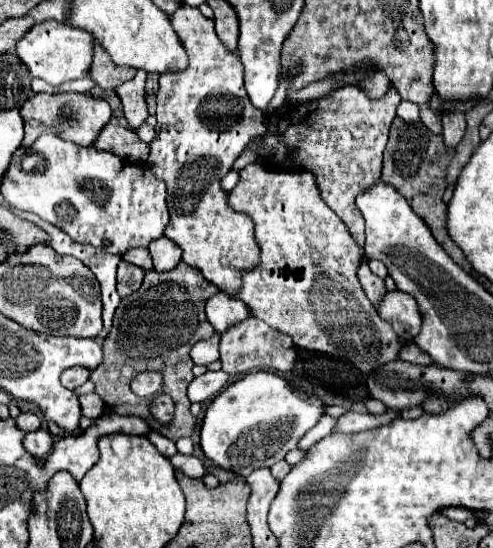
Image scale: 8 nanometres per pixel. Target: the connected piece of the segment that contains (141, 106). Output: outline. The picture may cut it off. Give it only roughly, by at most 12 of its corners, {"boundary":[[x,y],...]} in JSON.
{"boundary":[[146,72],[120,84],[114,92],[122,102],[130,128],[148,118]]}

